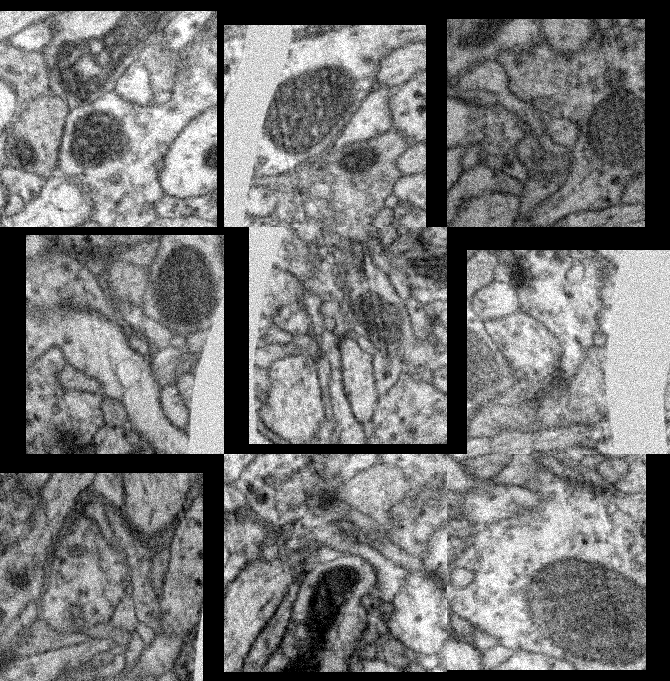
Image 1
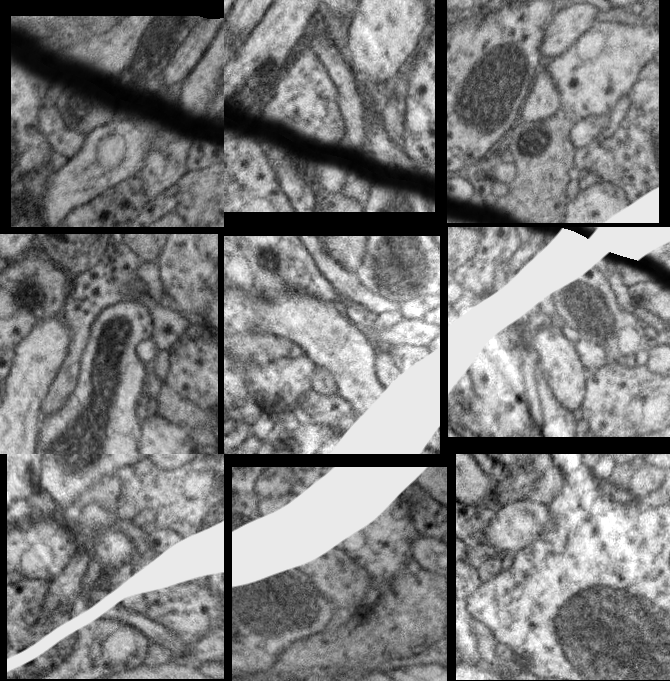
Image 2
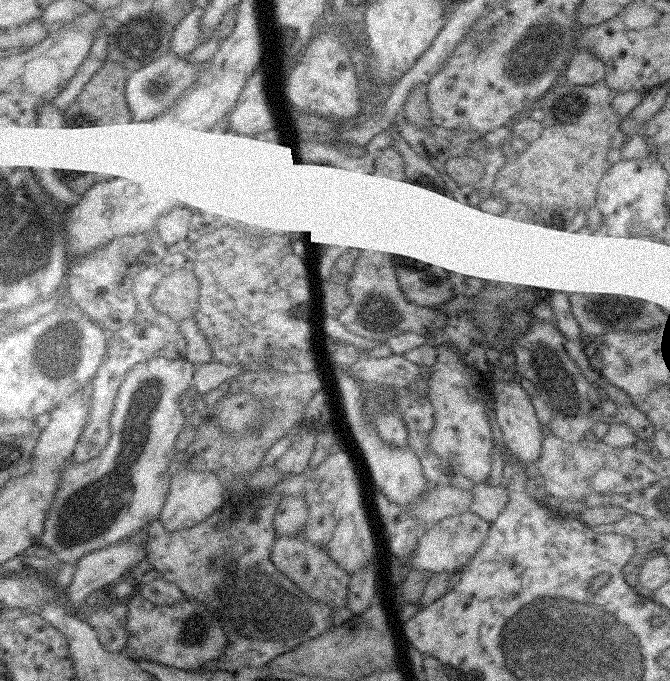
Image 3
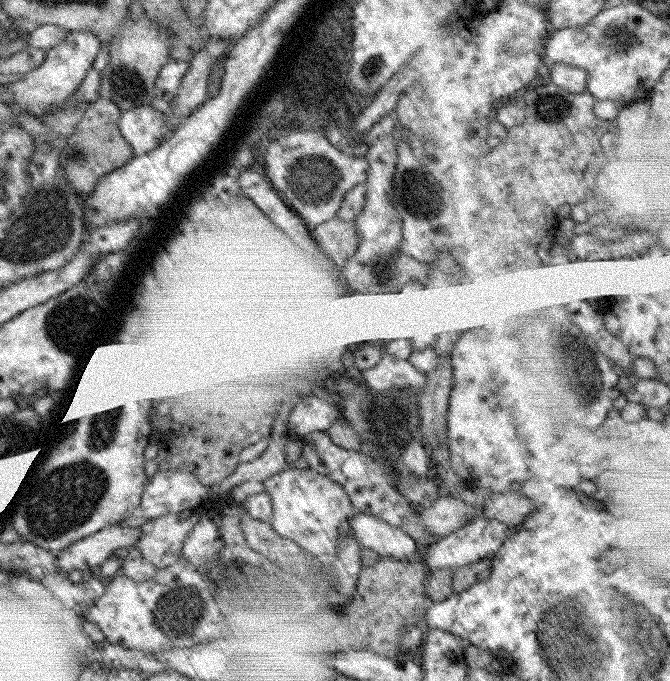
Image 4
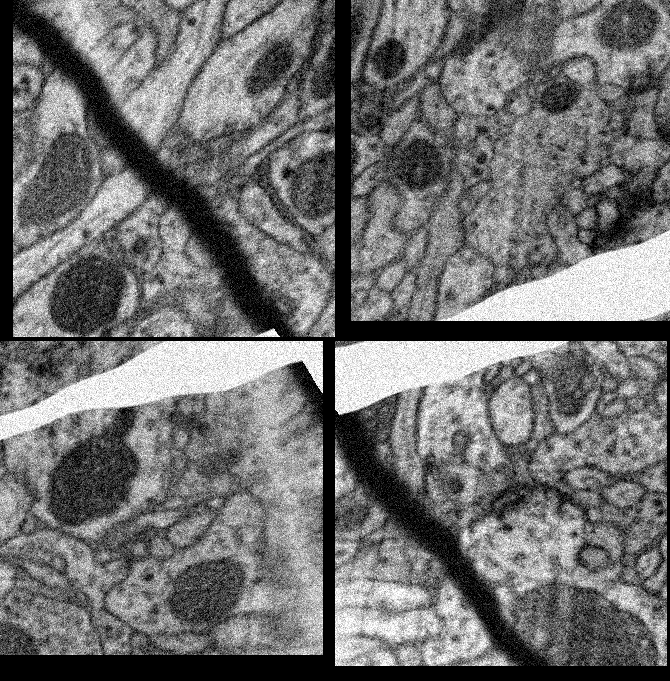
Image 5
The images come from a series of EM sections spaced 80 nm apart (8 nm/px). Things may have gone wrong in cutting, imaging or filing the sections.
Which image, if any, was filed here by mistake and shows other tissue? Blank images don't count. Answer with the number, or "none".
none

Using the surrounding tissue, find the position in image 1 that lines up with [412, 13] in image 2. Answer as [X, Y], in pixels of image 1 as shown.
[172, 485]

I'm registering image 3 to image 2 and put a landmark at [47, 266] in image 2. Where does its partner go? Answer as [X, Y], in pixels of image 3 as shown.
[75, 325]

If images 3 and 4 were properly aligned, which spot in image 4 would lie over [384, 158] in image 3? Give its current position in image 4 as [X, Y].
[377, 159]

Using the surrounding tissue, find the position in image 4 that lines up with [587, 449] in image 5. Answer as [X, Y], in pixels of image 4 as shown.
[607, 453]

